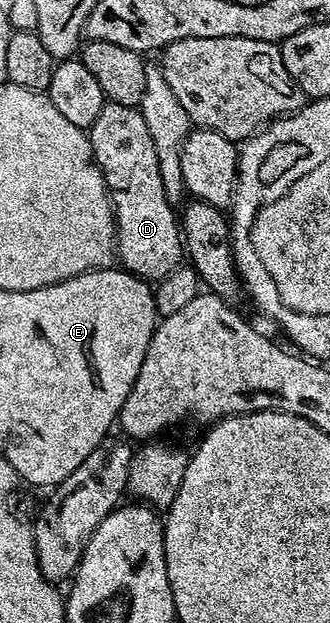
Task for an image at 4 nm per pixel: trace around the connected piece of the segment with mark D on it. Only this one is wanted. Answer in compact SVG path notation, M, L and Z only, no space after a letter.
M107 101L103 105L100 116L93 126L89 127L88 134L94 148L94 161L106 180L107 187L112 188L112 205L114 221L116 223L116 254L127 258L139 275L159 274L165 276L179 265L182 254L182 238L184 230L180 225L179 215L174 214L170 207L170 198L166 195L166 182L162 179L162 162L158 159L158 150L154 147L155 137L150 133L150 123L147 115L138 111L139 107L125 102Z

